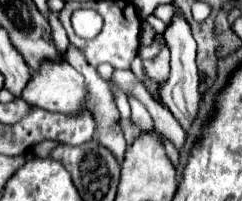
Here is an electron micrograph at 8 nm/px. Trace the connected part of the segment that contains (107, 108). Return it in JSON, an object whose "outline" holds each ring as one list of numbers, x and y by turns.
{"outline":[[72,44,66,50,66,60,72,64,80,74,86,78,86,90,88,90,88,102,92,106,92,112,96,116,96,138,100,144,104,144,114,156,122,162,126,152,126,140,122,136,122,130,118,126,120,112,114,104,114,96,106,84,106,80,98,74,94,66,86,62,80,50,76,50]]}

